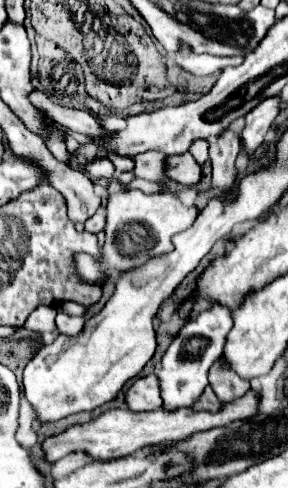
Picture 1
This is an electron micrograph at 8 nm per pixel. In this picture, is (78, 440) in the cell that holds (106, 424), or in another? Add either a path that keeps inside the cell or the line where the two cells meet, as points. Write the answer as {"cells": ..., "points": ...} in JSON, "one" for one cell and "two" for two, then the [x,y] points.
{"cells":"one","points":[[92,430]]}

